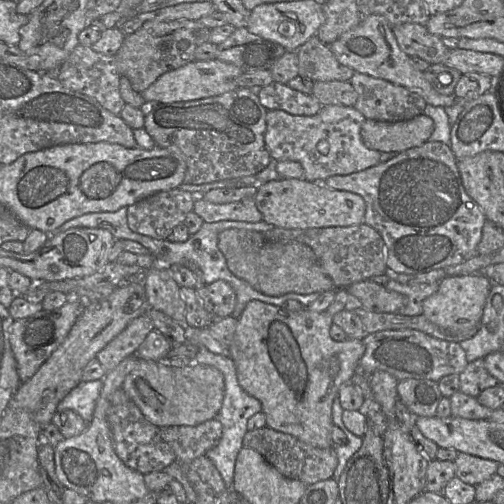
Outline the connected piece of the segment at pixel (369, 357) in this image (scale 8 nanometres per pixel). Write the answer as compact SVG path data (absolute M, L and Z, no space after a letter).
M383 330L367 335L362 341L365 351L359 371L368 377L375 371L385 371L397 381L412 378L438 382L446 375L459 375L468 364L458 342L437 339L419 330Z

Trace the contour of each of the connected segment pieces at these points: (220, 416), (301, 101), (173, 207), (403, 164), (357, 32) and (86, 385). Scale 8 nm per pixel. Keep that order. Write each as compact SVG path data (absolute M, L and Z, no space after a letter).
M185 326L186 342L197 347L197 353L194 358L194 362L197 364L212 366L218 369L223 374L225 384L222 407L215 417L222 424L222 436L218 444L208 450L205 456L215 465L227 488L231 488L234 480L236 458L239 451L243 447L242 441L244 435L248 431L247 421L254 414L262 412L262 406L256 398L247 394L239 385L234 362L229 356L229 349L228 355L219 355L210 352L206 347L199 344L200 330L201 329L199 328Z
M274 81L262 87L257 96L267 110L283 110L293 115L313 116L322 107L312 94L302 93L287 84Z
M180 188L161 191L127 207L129 228L136 233L166 240L194 208L194 195Z
M439 141L396 154L386 162L348 175L334 175L322 184L361 196L366 204L364 224L375 229L386 249L387 271L392 274L420 274L461 264L476 254L486 218L477 203L466 193L457 159L449 145Z
M371 14L355 28L342 34L329 47L337 60L344 66L352 68L355 72L403 86L420 95L429 105L448 107L457 100L454 93L451 95L438 93L426 79L424 72L414 67L412 58L400 49L391 25L382 15Z
M103 380L81 381L59 402L57 410L73 410L89 424L102 388Z

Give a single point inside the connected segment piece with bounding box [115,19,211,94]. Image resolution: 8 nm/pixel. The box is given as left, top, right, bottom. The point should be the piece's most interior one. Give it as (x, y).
(157, 47)

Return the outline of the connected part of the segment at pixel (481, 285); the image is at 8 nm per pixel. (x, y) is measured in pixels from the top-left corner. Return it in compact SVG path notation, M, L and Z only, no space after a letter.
M482 274L446 276L438 289L422 302L424 315L430 322L447 331L462 331L478 326L492 282Z

